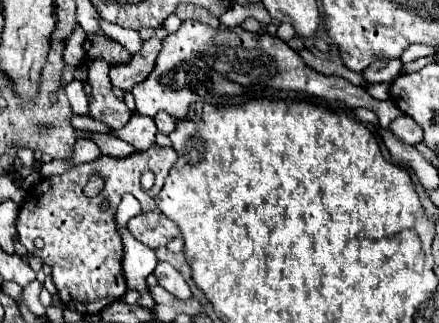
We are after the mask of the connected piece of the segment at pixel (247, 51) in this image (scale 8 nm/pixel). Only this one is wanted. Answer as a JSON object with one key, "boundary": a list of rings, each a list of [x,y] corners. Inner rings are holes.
{"boundary":[[[185,20],[177,32],[169,34],[163,40],[163,48],[159,52],[159,58],[157,58],[157,64],[155,64],[153,72],[145,78],[145,82],[137,84],[131,90],[131,94],[135,96],[137,112],[141,112],[145,116],[151,116],[151,118],[157,112],[165,110],[165,112],[173,114],[175,118],[185,120],[187,118],[187,108],[195,100],[217,104],[217,100],[221,96],[245,96],[245,98],[261,98],[263,96],[263,98],[279,98],[279,96],[289,96],[289,94],[323,98],[325,102],[341,102],[343,108],[351,108],[351,110],[355,110],[359,106],[369,108],[369,110],[373,110],[379,116],[381,128],[389,128],[391,120],[401,114],[401,110],[391,100],[385,100],[385,102],[383,100],[375,100],[363,88],[353,86],[345,78],[339,78],[339,76],[323,76],[323,74],[311,70],[301,60],[301,56],[295,50],[291,50],[277,36],[247,32],[241,26],[237,26],[237,28],[211,28],[211,26],[201,24],[201,22],[195,22],[195,20]]]}

